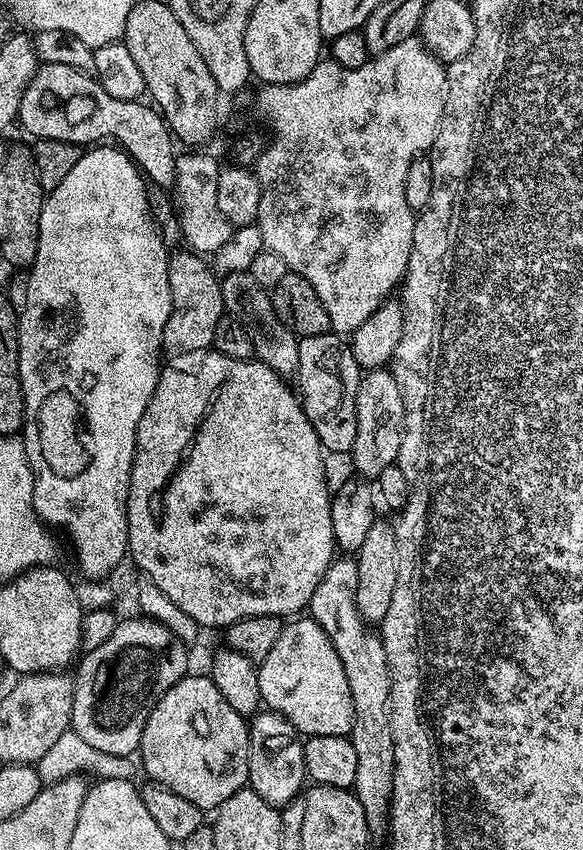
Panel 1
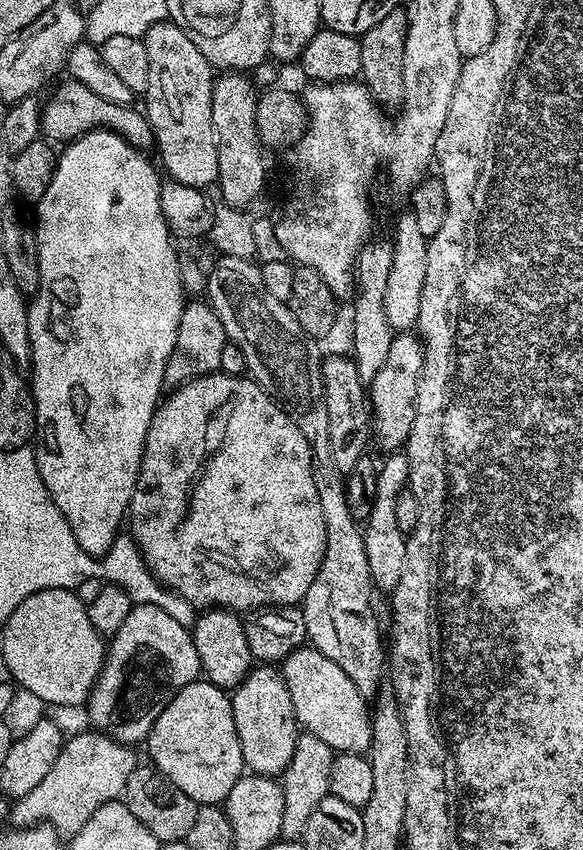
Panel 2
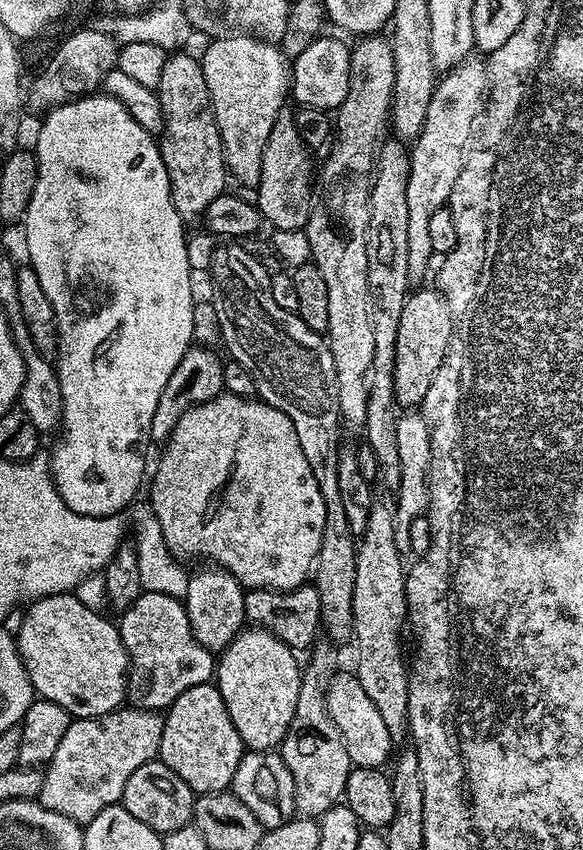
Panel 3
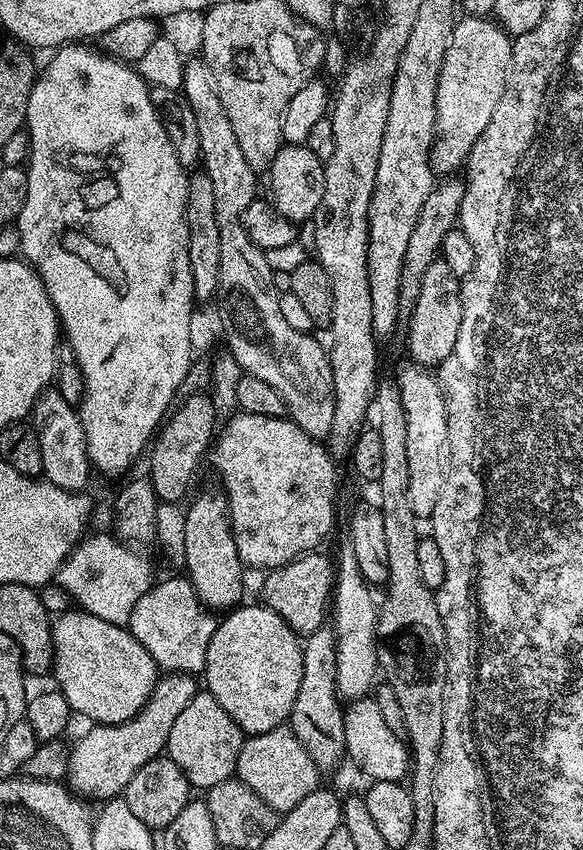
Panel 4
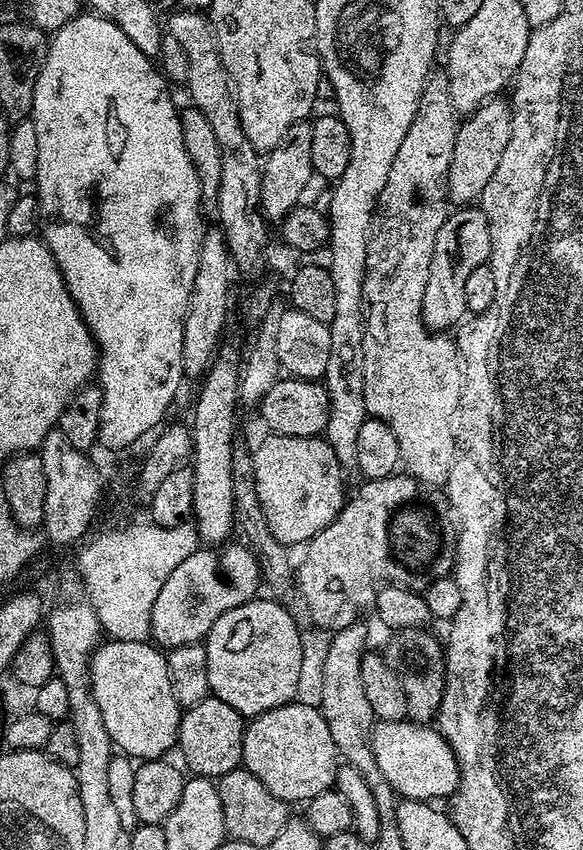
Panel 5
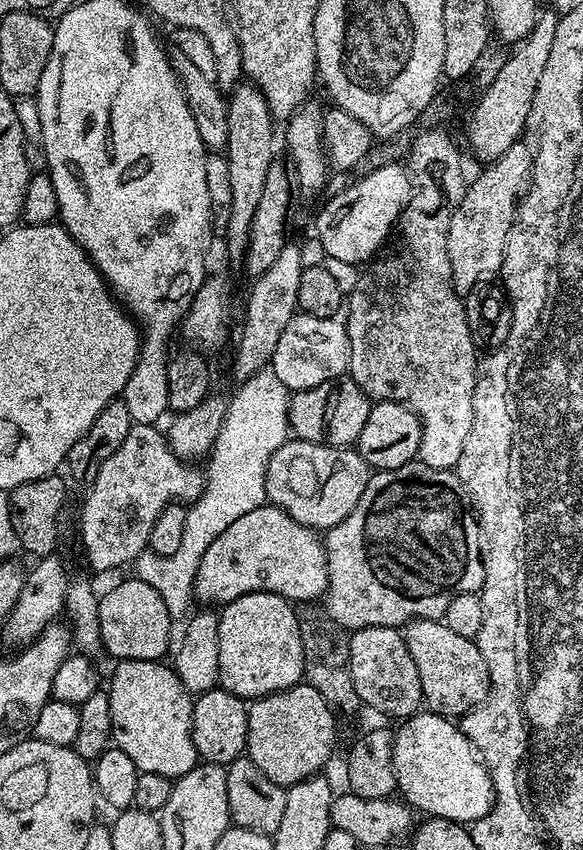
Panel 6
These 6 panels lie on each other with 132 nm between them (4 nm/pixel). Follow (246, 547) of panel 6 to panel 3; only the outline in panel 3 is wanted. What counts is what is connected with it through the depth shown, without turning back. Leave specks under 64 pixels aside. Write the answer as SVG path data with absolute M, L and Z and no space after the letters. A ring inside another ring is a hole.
M141 592L139 598L119 617L120 637L128 651L128 695L127 703L145 712L160 712L170 707L190 686L209 683L214 676L214 656L202 647L190 630L188 615L183 603L166 594Z

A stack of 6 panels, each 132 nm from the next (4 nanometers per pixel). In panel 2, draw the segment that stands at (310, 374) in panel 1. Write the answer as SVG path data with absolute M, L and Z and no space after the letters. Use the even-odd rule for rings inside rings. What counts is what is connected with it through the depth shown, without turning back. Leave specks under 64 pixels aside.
M325 355L320 373L324 379L324 401L330 426L330 454L334 458L334 466L346 478L350 470L354 470L358 458L365 456L367 448L364 447L368 440L370 444L370 400L366 386L360 381L355 360L344 356Z

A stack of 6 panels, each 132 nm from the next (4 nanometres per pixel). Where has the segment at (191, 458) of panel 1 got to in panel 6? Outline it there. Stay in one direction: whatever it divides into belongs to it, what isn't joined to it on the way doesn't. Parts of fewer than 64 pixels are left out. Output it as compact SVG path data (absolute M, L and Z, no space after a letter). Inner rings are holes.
M289 438L269 459L265 474L267 503L276 505L294 522L307 528L327 530L338 526L358 506L362 490L366 490L370 469L355 447L331 448Z

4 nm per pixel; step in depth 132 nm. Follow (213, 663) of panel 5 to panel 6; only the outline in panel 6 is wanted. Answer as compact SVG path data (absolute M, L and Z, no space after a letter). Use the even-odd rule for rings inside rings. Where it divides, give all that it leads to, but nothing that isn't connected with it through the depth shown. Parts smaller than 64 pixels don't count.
M251 592L223 605L219 618L219 687L251 702L293 688L304 680L300 617L297 609L284 597L274 592Z

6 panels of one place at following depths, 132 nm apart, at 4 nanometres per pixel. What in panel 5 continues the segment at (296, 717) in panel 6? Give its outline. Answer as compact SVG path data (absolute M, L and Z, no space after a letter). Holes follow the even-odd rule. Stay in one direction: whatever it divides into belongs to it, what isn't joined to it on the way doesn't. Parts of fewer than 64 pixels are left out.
M293 702L290 704L283 704L274 710L266 710L266 714L261 716L251 717L247 721L244 729L244 737L242 738L242 764L243 767L250 770L250 774L254 774L254 778L258 778L258 782L262 782L262 786L266 786L266 790L270 790L270 794L274 794L274 798L282 798L289 806L296 806L296 804L303 805L309 800L318 798L318 794L323 792L333 791L336 782L336 770L338 767L338 753L334 746L334 738L330 738L330 726L326 726L326 718L320 713L319 707L308 704L300 704L301 702Z

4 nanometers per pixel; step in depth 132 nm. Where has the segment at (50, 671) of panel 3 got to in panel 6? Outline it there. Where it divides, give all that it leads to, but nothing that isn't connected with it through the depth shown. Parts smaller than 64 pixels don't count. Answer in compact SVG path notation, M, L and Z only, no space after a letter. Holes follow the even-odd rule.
M121 660L115 666L112 672L112 681L106 685L108 701L110 702L110 718L112 719L112 740L115 747L121 748L126 754L130 754L130 759L134 761L134 766L141 772L149 772L150 774L162 774L169 778L175 778L186 774L190 769L198 763L196 755L196 747L194 746L194 738L192 737L192 705L194 703L193 693L187 692L182 686L182 682L176 676L175 667L169 666L160 660Z

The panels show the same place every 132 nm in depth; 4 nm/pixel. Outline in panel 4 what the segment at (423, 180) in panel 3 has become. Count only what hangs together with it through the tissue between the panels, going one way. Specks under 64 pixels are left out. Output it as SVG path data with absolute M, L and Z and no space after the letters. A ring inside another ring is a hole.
M469 15L463 19L457 19L452 25L450 42L446 46L442 69L439 70L438 90L435 91L435 138L432 140L430 158L432 171L438 176L457 173L465 165L468 153L486 126L490 126L490 118L494 118L494 106L498 106L498 98L502 98L502 90L508 81L508 66L512 62L513 37L495 19Z

